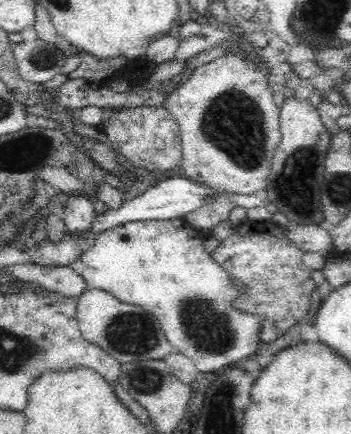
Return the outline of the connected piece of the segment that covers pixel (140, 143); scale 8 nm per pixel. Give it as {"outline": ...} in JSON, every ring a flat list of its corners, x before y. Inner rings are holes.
{"outline":[[134,106,112,110,100,126,111,146,135,168,153,172,177,169,181,159,181,133,174,116,165,107]]}

